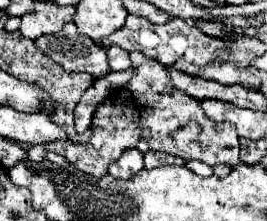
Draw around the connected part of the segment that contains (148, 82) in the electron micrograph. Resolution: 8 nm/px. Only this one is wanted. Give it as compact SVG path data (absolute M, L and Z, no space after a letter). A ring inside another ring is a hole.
M137 52L129 54L129 58L135 74L119 94L109 96L97 106L91 122L91 140L55 140L45 144L45 150L69 158L75 168L93 176L103 176L109 162L115 162L123 150L135 148L139 140L145 140L151 150L169 152L173 156L181 156L183 160L199 160L209 166L225 164L231 168L239 164L239 136L231 122L217 124L209 120L203 114L199 100L171 86L169 72L159 62L153 62Z

